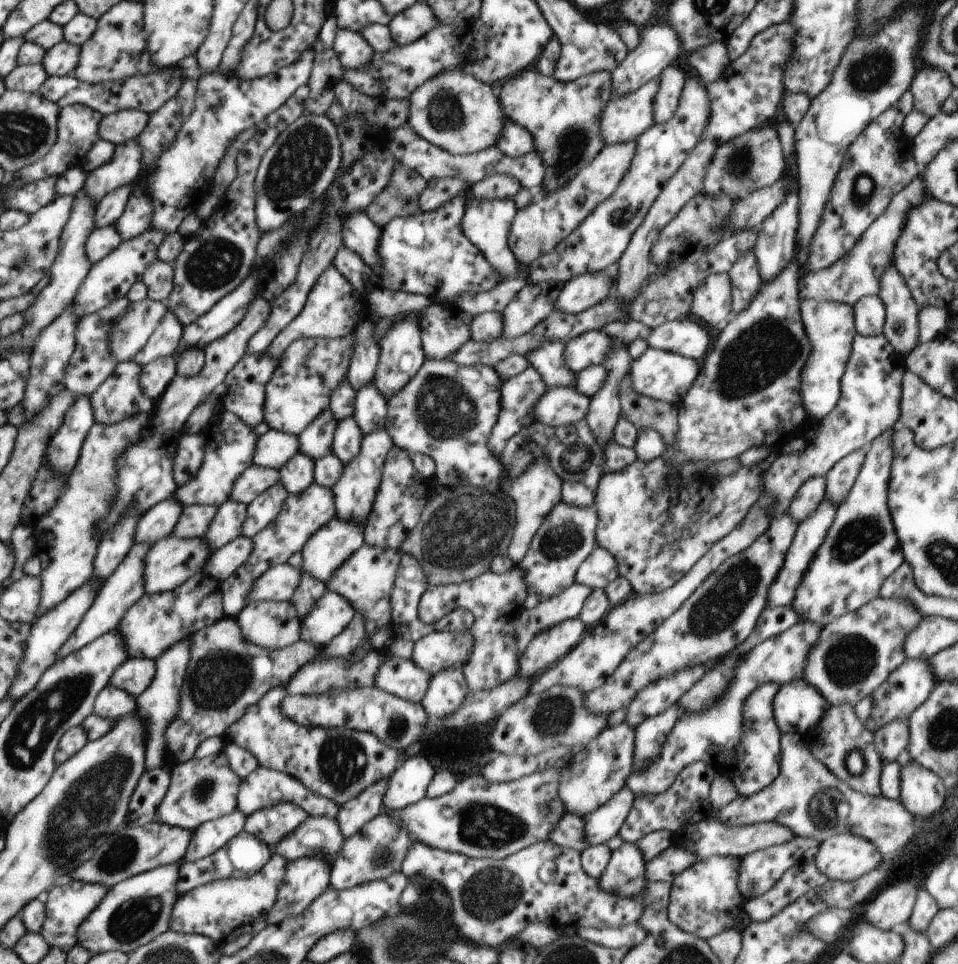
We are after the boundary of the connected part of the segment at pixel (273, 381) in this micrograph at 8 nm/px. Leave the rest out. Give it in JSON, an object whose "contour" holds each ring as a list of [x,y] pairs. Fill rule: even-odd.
{"contour":[[[354,334],[332,340],[302,338],[292,342],[279,359],[264,394],[264,422],[270,429],[298,435],[320,412],[329,408],[332,390],[347,378],[354,352]]]}

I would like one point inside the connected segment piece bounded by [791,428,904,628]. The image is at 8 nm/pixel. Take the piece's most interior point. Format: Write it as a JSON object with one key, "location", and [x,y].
{"location":[861,550]}

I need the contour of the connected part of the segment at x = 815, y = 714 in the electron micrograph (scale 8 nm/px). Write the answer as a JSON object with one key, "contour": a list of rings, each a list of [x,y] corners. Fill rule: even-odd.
{"contour":[[[804,678],[783,684],[773,700],[779,732],[806,735],[816,727],[831,704]]]}

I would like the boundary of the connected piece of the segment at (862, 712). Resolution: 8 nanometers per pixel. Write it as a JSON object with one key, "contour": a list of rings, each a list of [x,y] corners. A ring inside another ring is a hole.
{"contour":[[[908,659],[884,680],[875,691],[872,691],[869,699],[862,700],[853,705],[856,716],[873,733],[880,727],[898,719],[908,719],[909,716],[930,696],[935,687],[936,678],[933,675],[929,660]]]}

